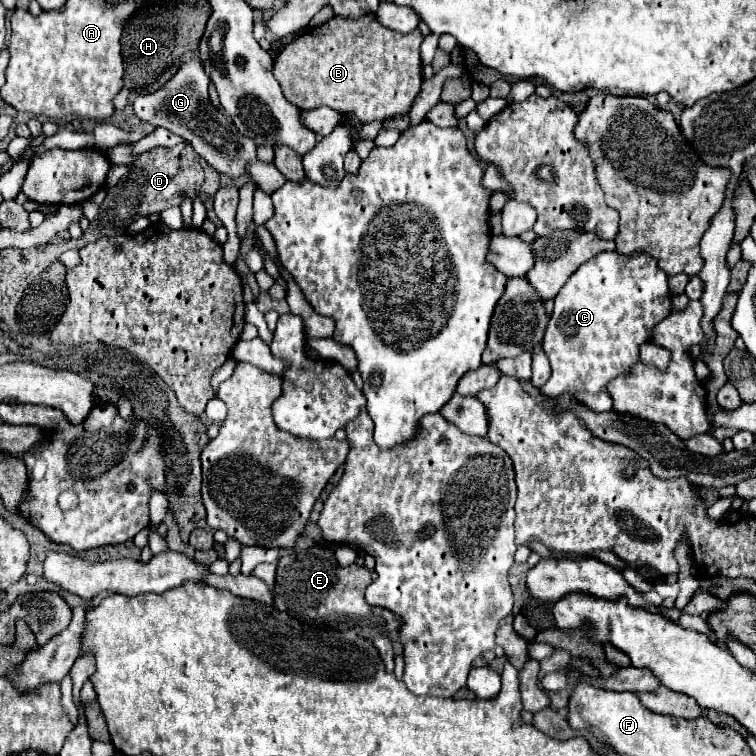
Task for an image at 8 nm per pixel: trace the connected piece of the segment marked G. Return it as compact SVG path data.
M190 57L182 61L178 71L170 77L170 81L166 81L164 87L150 95L138 95L132 107L140 121L150 123L152 127L164 127L184 137L196 149L196 153L204 157L216 171L238 179L242 173L246 173L246 161L256 157L256 143L236 131L232 119L222 109L216 109L212 105L208 97L208 87L210 79L200 57Z

